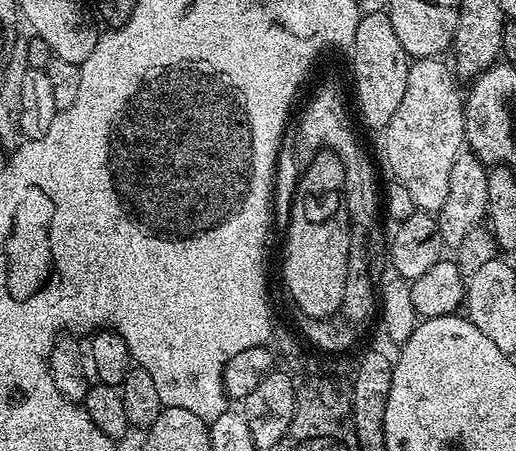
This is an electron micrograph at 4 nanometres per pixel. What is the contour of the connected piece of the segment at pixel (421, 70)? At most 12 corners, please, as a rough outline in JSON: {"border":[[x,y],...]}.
{"border":[[411,63],[384,129],[389,175],[417,211],[444,206],[466,144],[455,69]]}

